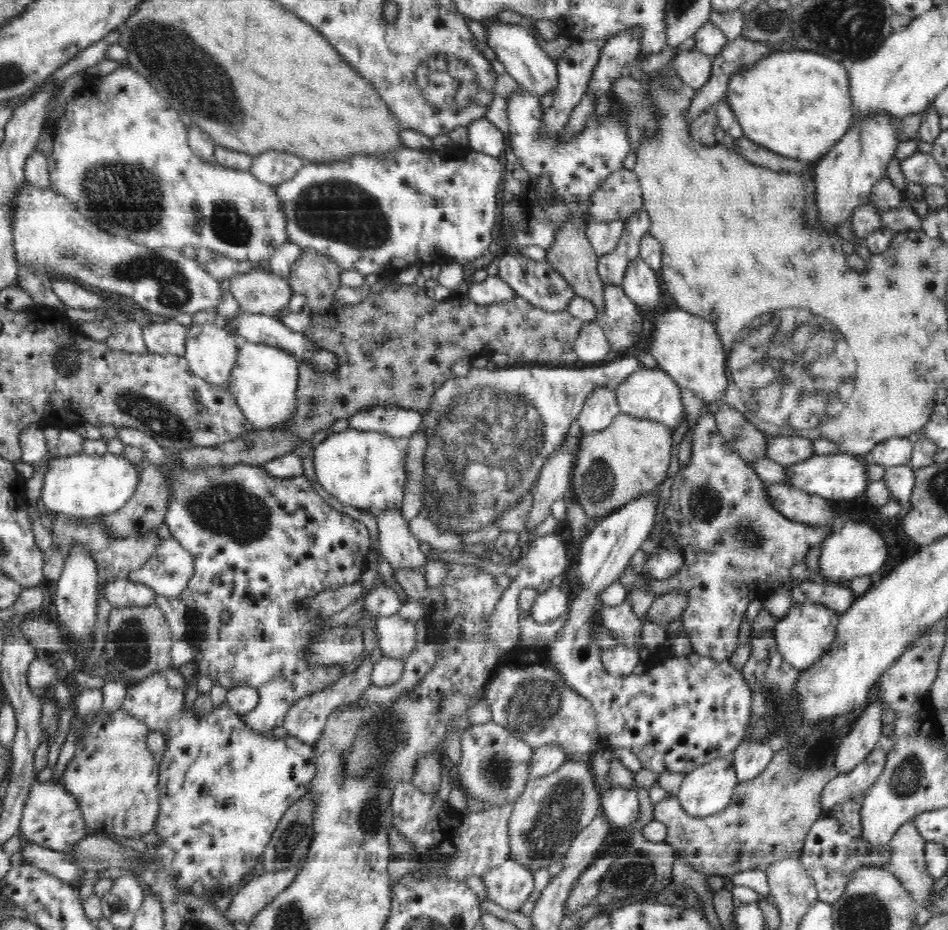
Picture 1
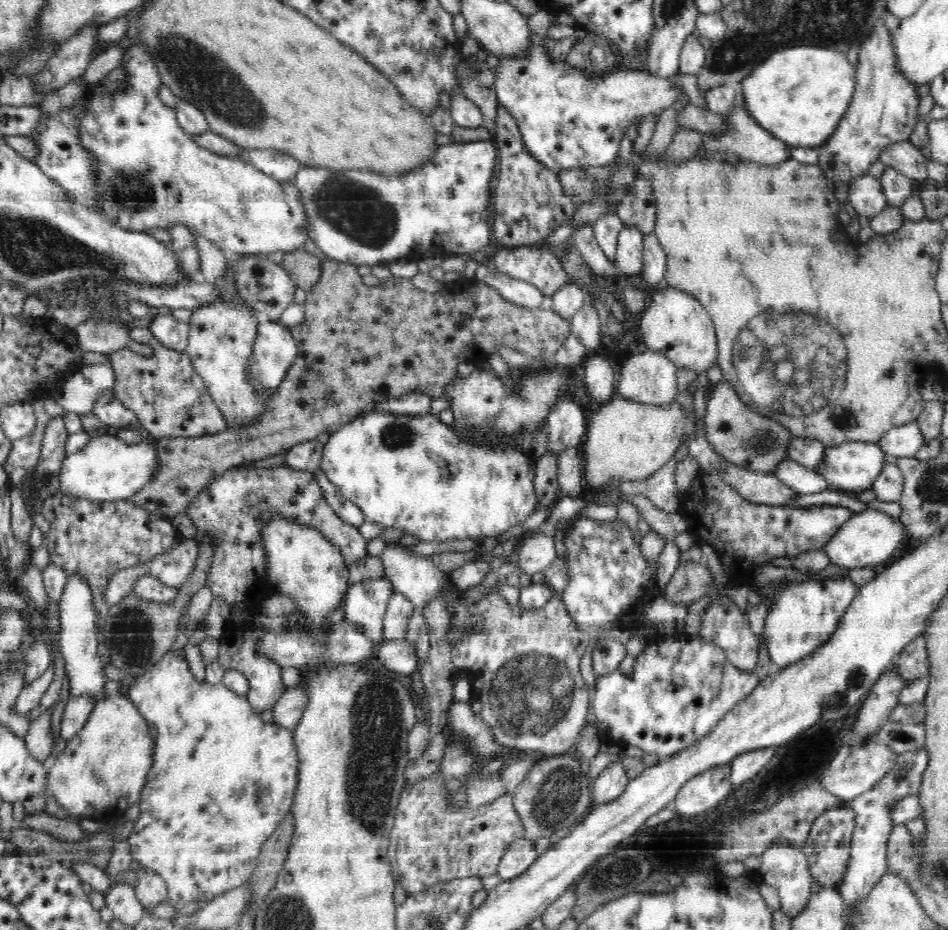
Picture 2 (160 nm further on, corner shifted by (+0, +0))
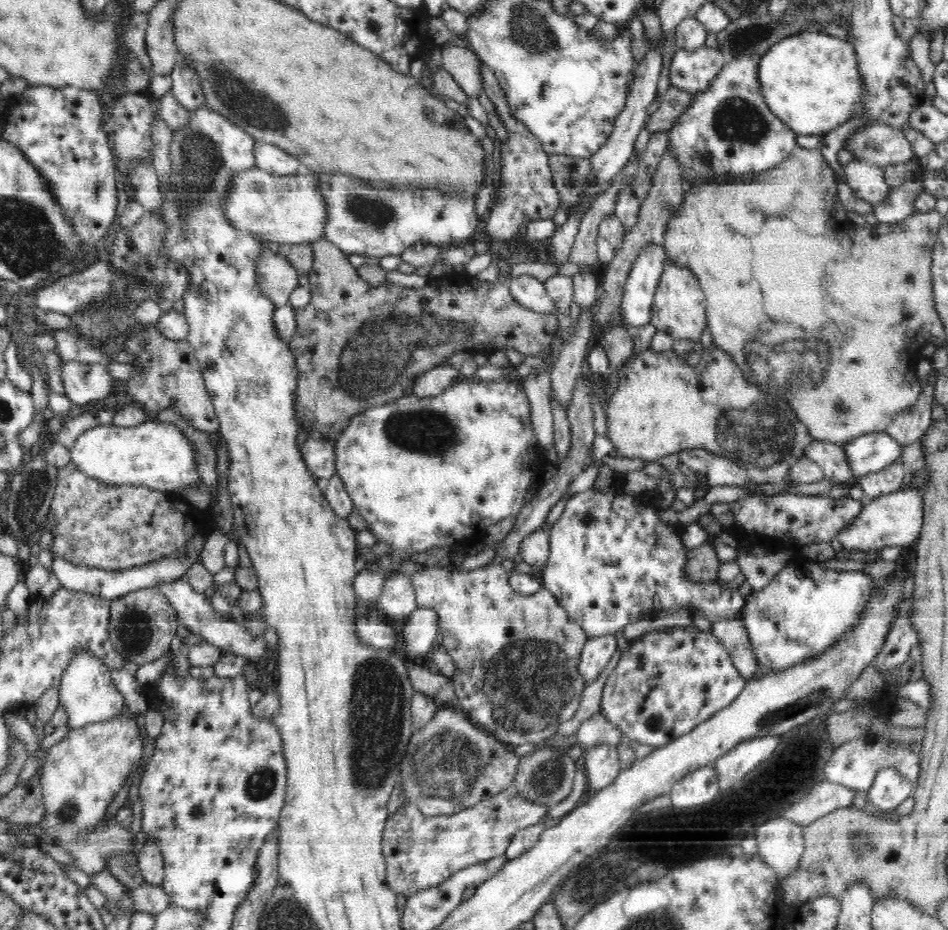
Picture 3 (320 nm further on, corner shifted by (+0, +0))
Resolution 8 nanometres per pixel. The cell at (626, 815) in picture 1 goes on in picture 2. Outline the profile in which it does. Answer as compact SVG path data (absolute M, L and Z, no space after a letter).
M620 762L610 763L598 777L591 779L591 797L593 805L605 803L615 798L625 789L629 778Z

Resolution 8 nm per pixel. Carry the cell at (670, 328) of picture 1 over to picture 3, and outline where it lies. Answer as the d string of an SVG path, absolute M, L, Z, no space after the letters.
M670 258L665 260L664 272L660 278L658 288L654 295L653 308L651 312L652 324L658 328L658 332L668 333L670 337L680 340L698 340L702 330L708 325L706 314L706 295L698 280L690 270L683 269L682 265L674 264Z

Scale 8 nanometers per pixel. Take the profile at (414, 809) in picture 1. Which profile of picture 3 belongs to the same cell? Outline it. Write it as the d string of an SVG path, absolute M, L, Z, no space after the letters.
M513 788L488 796L469 809L456 814L428 817L421 813L415 804L403 804L392 813L385 822L385 830L381 840L383 857L386 861L386 882L395 893L406 896L419 890L429 889L452 876L457 870L476 865L477 862L492 861L507 851L514 834L530 825L537 825L548 814L552 806L540 805L522 798Z

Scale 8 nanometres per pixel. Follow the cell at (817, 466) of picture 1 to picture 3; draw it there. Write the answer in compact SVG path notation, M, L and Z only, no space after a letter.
M870 433L853 438L852 440L843 443L842 449L846 453L846 459L850 463L853 476L856 480L860 480L866 474L874 474L884 470L886 466L890 466L894 461L899 461L902 454L902 447L896 443L888 433Z

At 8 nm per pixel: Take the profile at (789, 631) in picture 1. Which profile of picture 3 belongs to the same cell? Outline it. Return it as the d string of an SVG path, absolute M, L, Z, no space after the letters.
M807 559L808 566L785 565L762 590L752 590L738 618L746 627L749 641L764 674L796 666L804 659L834 646L842 634L859 622L867 599L874 594L878 579L864 571L834 571Z

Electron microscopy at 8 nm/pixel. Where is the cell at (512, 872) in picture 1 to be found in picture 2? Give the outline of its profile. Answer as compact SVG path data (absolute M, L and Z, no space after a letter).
M526 837L518 839L502 855L496 873L500 876L500 880L517 877L526 872L536 857L536 843L532 839L526 839Z

